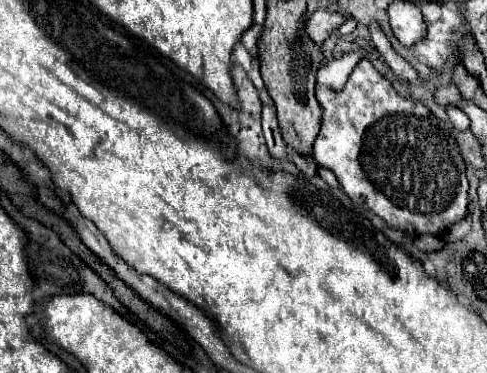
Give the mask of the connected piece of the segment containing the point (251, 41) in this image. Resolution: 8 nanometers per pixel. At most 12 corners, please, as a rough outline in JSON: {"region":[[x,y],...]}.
{"region":[[257,23],[243,33],[241,43],[259,59],[259,43],[263,27]]}

